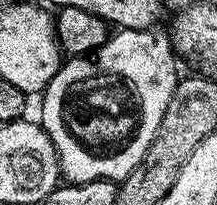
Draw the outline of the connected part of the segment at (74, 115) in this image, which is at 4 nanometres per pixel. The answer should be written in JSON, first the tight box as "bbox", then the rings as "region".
{"bbox":[40,29,180,183],"region":[[[118,29],[95,54],[70,57],[63,62],[41,96],[40,125],[48,133],[52,145],[56,145],[58,164],[66,183],[101,179],[121,181],[132,173],[132,169],[136,169],[136,165],[140,165],[144,153],[148,153],[148,145],[152,145],[152,137],[156,137],[156,129],[160,129],[160,121],[164,121],[164,109],[168,109],[168,101],[172,101],[172,93],[180,78],[177,62],[169,34],[162,29]]]}

